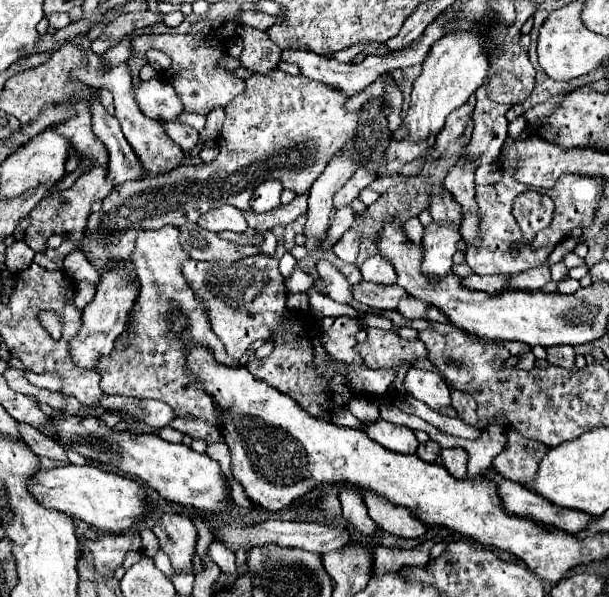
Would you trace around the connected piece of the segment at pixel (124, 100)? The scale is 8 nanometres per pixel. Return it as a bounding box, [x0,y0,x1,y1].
[70,37,184,175]

